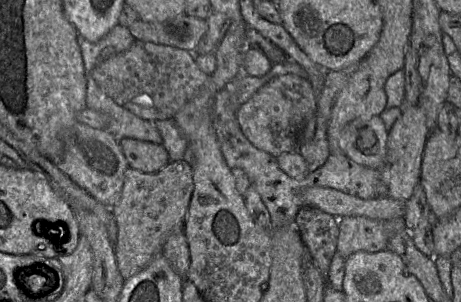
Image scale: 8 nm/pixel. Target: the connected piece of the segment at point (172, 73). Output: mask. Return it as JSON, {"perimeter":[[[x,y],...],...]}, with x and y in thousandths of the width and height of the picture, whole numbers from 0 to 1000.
{"perimeter":[[[304,132],[278,166],[232,192],[200,235],[204,268],[234,321],[291,381],[325,401],[375,394],[451,252],[430,225],[414,172]]]}

